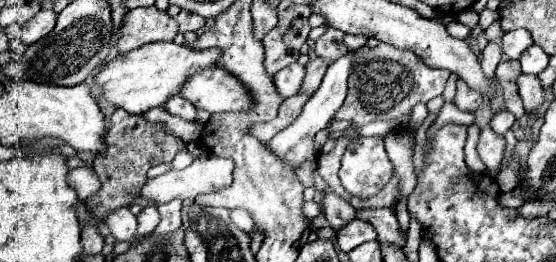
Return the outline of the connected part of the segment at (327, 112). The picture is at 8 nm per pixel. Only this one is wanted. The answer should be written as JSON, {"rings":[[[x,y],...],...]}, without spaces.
{"rings":[[[352,50],[346,52],[342,58],[338,58],[336,62],[332,62],[326,70],[326,76],[320,84],[320,88],[312,94],[312,98],[306,102],[302,114],[296,118],[294,124],[290,124],[286,130],[278,132],[270,142],[268,146],[272,148],[272,152],[276,152],[282,160],[286,160],[290,166],[298,168],[304,160],[308,160],[310,156],[316,154],[314,150],[314,144],[312,144],[312,138],[318,130],[326,128],[328,122],[334,118],[336,110],[344,104],[344,98],[346,98],[346,82],[348,82],[348,76],[350,76],[350,70],[352,70]]]}

